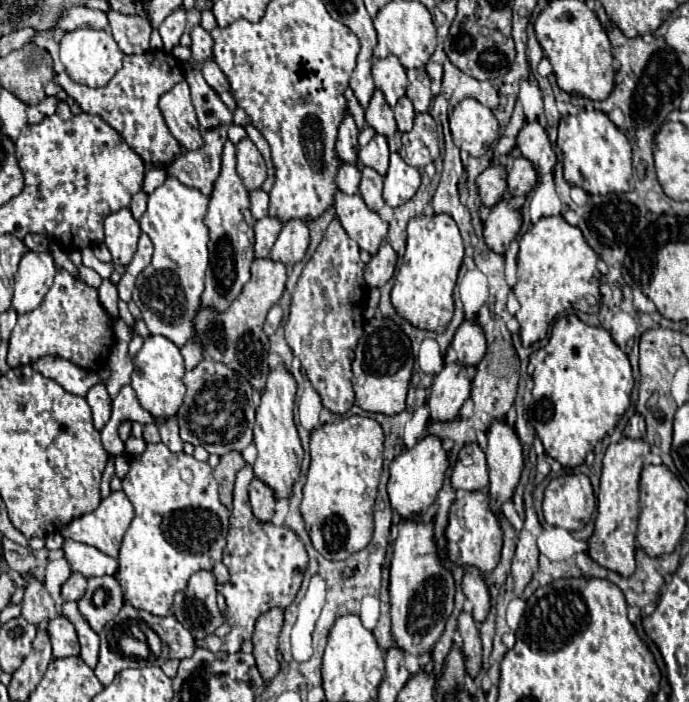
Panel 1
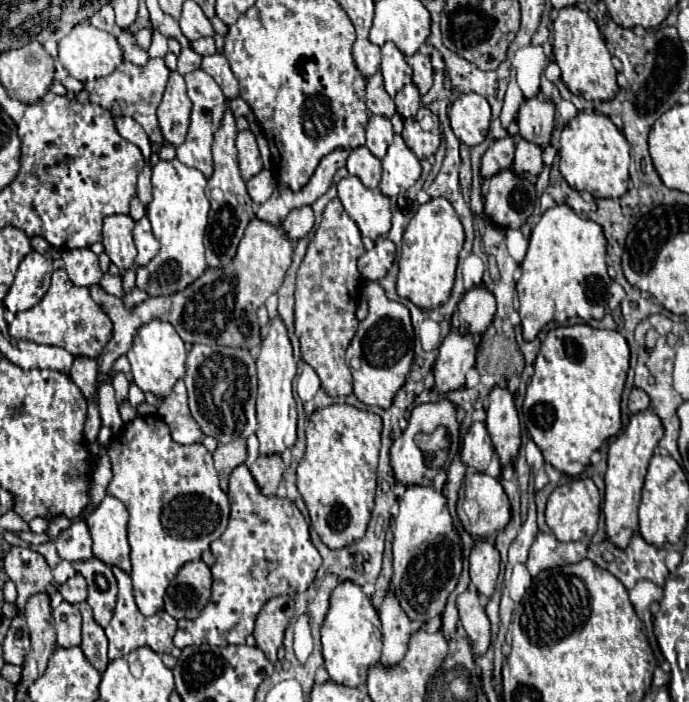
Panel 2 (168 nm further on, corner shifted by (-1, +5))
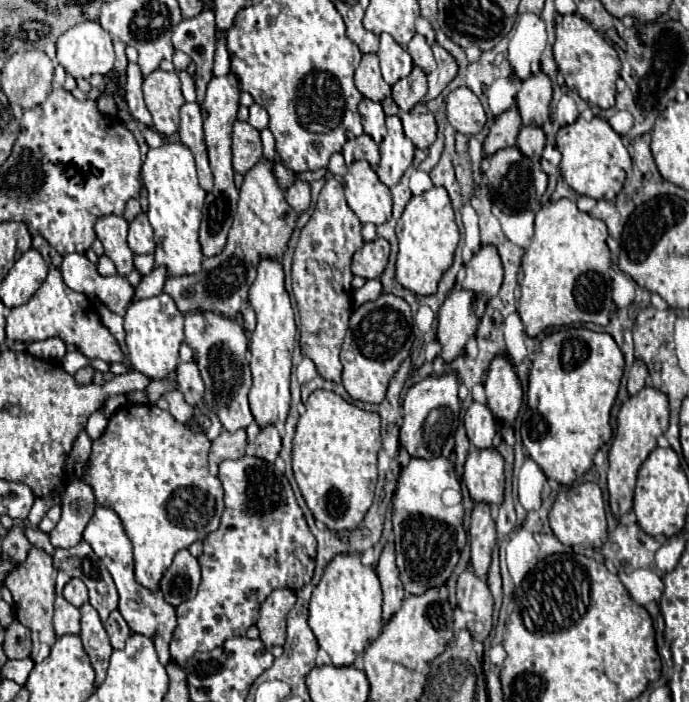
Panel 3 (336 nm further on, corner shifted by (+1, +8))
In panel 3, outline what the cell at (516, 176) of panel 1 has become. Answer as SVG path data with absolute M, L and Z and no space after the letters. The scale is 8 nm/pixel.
M524 125L524 127L520 129L518 147L520 147L520 151L522 151L526 157L538 161L540 155L542 155L544 145L546 145L546 135L544 135L542 127L534 127L534 125L526 127L526 125Z

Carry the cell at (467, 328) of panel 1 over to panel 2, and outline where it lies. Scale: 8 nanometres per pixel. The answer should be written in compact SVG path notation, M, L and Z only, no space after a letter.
M484 284L474 286L458 304L458 328L468 330L468 334L472 336L482 336L484 330L492 324L494 314L494 296L484 288Z

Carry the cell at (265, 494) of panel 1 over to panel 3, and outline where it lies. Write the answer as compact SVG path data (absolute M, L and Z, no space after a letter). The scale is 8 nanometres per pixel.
M274 425L260 429L256 437L256 457L266 459L268 463L274 463L274 459L280 453L280 435Z

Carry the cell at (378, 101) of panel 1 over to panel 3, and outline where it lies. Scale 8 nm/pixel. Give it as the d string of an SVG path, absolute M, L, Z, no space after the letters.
M370 53L370 55L362 57L362 61L360 61L358 69L356 69L354 81L356 81L358 91L366 99L372 99L372 101L380 103L384 97L390 95L390 87L382 79L380 65L378 65L378 55L376 53Z

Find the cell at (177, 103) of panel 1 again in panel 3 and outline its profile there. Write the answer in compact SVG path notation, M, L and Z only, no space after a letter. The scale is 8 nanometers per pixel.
M154 71L144 77L142 83L144 91L144 103L148 111L152 113L154 127L164 137L170 137L178 131L178 111L184 103L182 91L180 91L180 79L174 71Z

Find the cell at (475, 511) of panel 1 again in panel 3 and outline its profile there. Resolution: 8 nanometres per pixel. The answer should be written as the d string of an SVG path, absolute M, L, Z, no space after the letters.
M472 447L464 467L464 483L474 501L500 505L504 497L504 457L496 447Z

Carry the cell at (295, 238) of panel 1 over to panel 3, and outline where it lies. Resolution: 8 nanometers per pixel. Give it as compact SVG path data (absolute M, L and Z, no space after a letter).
M292 183L286 191L286 201L292 205L296 213L302 213L310 207L310 185L308 183Z

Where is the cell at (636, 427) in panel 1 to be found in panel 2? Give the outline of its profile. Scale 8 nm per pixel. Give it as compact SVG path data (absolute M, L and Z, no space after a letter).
M634 388L632 394L630 394L630 402L628 402L628 408L632 414L638 414L640 410L648 410L650 408L650 398L644 390L638 390Z

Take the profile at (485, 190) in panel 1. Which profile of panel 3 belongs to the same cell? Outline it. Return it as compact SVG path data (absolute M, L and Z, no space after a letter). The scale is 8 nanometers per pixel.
M512 107L512 109L504 111L502 115L496 117L494 125L490 127L490 133L484 141L484 151L486 153L496 153L498 149L512 147L516 143L520 127L522 127L522 121L520 121L518 109Z

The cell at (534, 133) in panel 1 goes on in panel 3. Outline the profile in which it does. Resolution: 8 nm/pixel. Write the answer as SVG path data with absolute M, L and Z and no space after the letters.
M546 73L530 75L520 81L520 89L516 95L516 103L522 115L524 125L542 125L544 119L550 117L550 101L552 101L552 83Z

